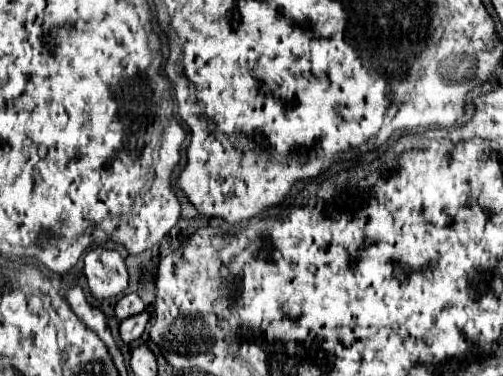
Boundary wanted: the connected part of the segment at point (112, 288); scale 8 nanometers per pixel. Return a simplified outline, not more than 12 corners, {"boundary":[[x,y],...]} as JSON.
{"boundary":[[96,247],[86,253],[84,275],[94,299],[126,291],[120,253]]}

